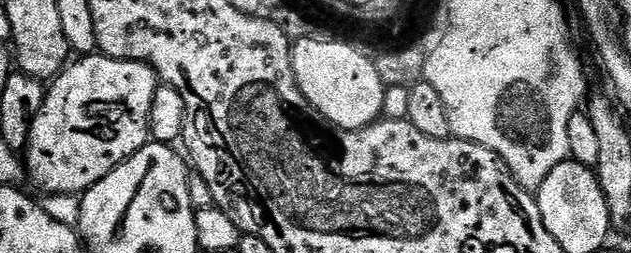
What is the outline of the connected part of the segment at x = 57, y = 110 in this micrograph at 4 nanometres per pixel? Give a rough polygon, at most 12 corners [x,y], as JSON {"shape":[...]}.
{"shape":[[95,52],[49,83],[24,170],[92,189],[151,141],[160,79]]}

